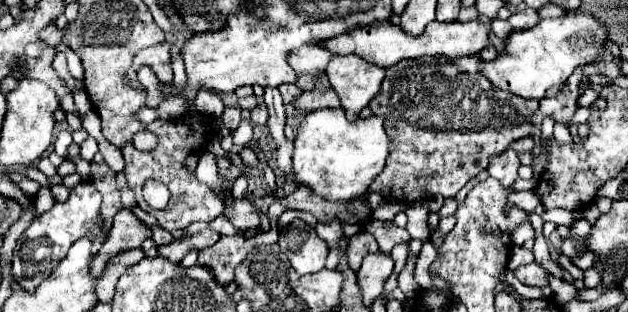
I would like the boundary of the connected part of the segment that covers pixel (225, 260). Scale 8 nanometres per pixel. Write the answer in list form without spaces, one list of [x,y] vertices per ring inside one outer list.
[[[241,234],[221,236],[217,244],[199,250],[199,262],[207,264],[213,270],[215,278],[227,286],[235,278],[235,266],[239,266],[239,262],[243,262],[243,258],[247,258],[255,246],[255,238],[245,238]]]

